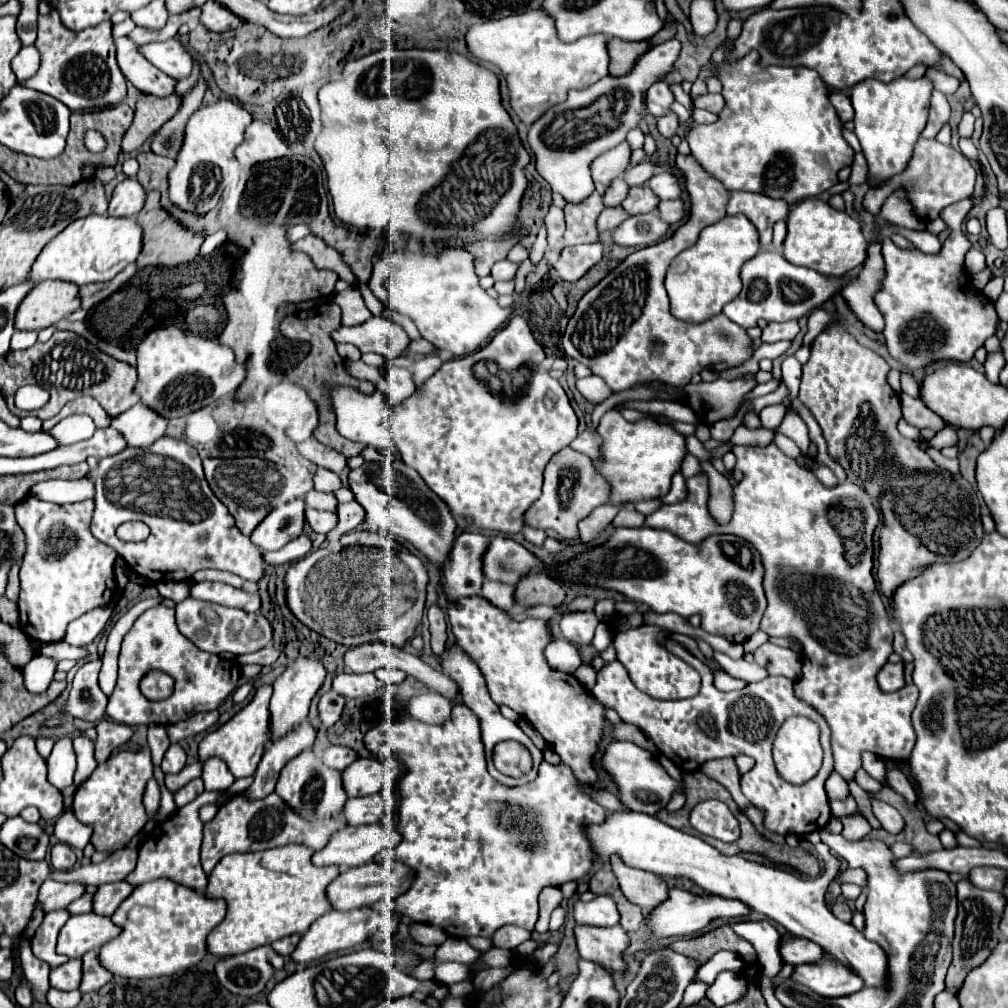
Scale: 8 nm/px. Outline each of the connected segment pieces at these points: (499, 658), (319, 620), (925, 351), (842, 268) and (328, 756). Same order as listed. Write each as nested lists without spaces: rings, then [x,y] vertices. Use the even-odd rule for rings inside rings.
[[[482,595],[460,597],[454,603],[446,603],[446,613],[456,643],[482,669],[490,697],[498,705],[514,709],[522,719],[532,723],[532,727],[548,745],[552,745],[552,749],[562,757],[562,763],[566,763],[582,783],[606,791],[606,783],[592,767],[598,743],[604,737],[606,709],[574,675],[554,671],[548,665],[544,657],[544,649],[552,641],[548,621],[534,617],[514,621],[508,611],[492,605]]]
[[[320,547],[290,565],[286,599],[292,613],[306,627],[336,643],[356,647],[386,641],[394,647],[404,647],[414,637],[424,615],[426,583],[428,573],[418,557],[412,557],[410,569],[394,553],[378,547]],[[396,563],[402,563],[402,567],[396,567]]]
[[[952,231],[938,255],[926,255],[918,249],[898,249],[890,237],[882,241],[886,277],[882,291],[876,295],[876,305],[886,319],[884,339],[890,355],[910,371],[922,369],[938,359],[968,361],[974,357],[974,351],[984,345],[986,337],[996,333],[998,315],[994,305],[984,307],[980,303],[978,289],[962,271],[964,255],[970,247],[962,231]]]
[[[806,199],[796,203],[788,215],[788,235],[784,239],[784,257],[822,275],[840,277],[866,261],[868,241],[860,231],[860,223],[844,211],[832,209],[820,199]]]
[[[332,745],[324,751],[324,763],[328,763],[328,767],[332,769],[342,771],[356,759],[358,759],[358,753],[354,753],[354,749],[346,749],[344,745]]]

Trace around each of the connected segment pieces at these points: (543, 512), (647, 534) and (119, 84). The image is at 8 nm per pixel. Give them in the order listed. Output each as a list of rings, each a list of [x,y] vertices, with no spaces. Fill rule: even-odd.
[[[566,447],[566,449],[558,451],[552,457],[552,461],[546,465],[542,497],[524,513],[524,521],[528,527],[542,529],[542,531],[556,531],[564,539],[576,539],[578,537],[578,521],[582,521],[582,517],[588,517],[596,507],[606,505],[608,499],[610,499],[610,483],[598,473],[598,469],[594,469],[594,463],[590,467],[590,457],[580,451],[574,451],[572,447]]]
[[[616,529],[606,545],[592,547],[588,553],[576,557],[568,565],[562,567],[564,581],[580,581],[590,585],[600,585],[606,589],[620,591],[628,599],[642,601],[650,605],[656,613],[678,613],[682,617],[700,615],[702,629],[714,635],[722,635],[732,643],[744,643],[754,631],[760,629],[760,619],[766,609],[766,597],[762,589],[764,567],[760,553],[742,537],[736,535],[714,535],[704,539],[700,545],[692,545],[662,529]]]
[[[50,5],[50,15],[38,15],[38,39],[35,46],[42,55],[42,65],[34,77],[20,83],[22,87],[56,97],[72,111],[102,109],[116,105],[126,97],[126,79],[116,63],[112,21],[104,21],[102,25],[82,29],[82,33],[74,33],[62,27],[58,11],[54,5]]]

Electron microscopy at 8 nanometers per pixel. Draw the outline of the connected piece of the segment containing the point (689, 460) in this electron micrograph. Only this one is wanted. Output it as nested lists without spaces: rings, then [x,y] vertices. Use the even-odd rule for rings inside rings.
[[[686,455],[684,463],[682,463],[682,475],[684,475],[684,477],[694,477],[694,475],[698,475],[698,473],[704,473],[704,469],[702,469],[700,463],[698,463],[698,459],[696,459],[694,455]]]

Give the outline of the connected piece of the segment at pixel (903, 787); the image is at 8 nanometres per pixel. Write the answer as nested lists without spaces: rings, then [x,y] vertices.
[[[899,769],[887,770],[886,775],[889,786],[902,795],[910,805],[915,805],[916,793],[902,771]]]

